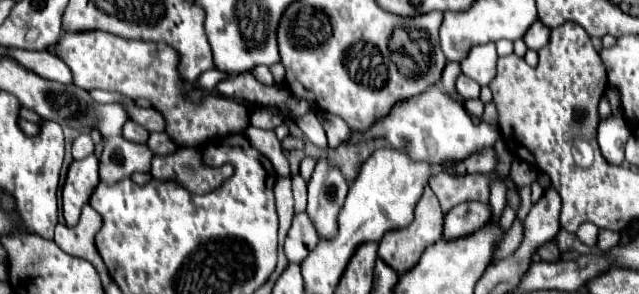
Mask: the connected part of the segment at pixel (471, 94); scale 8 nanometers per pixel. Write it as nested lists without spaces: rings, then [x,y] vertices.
[[[459,75],[459,77],[457,77],[455,89],[457,89],[457,93],[459,93],[463,99],[477,99],[477,97],[479,97],[479,91],[481,91],[479,83],[473,81],[473,79],[467,77],[467,75]]]

